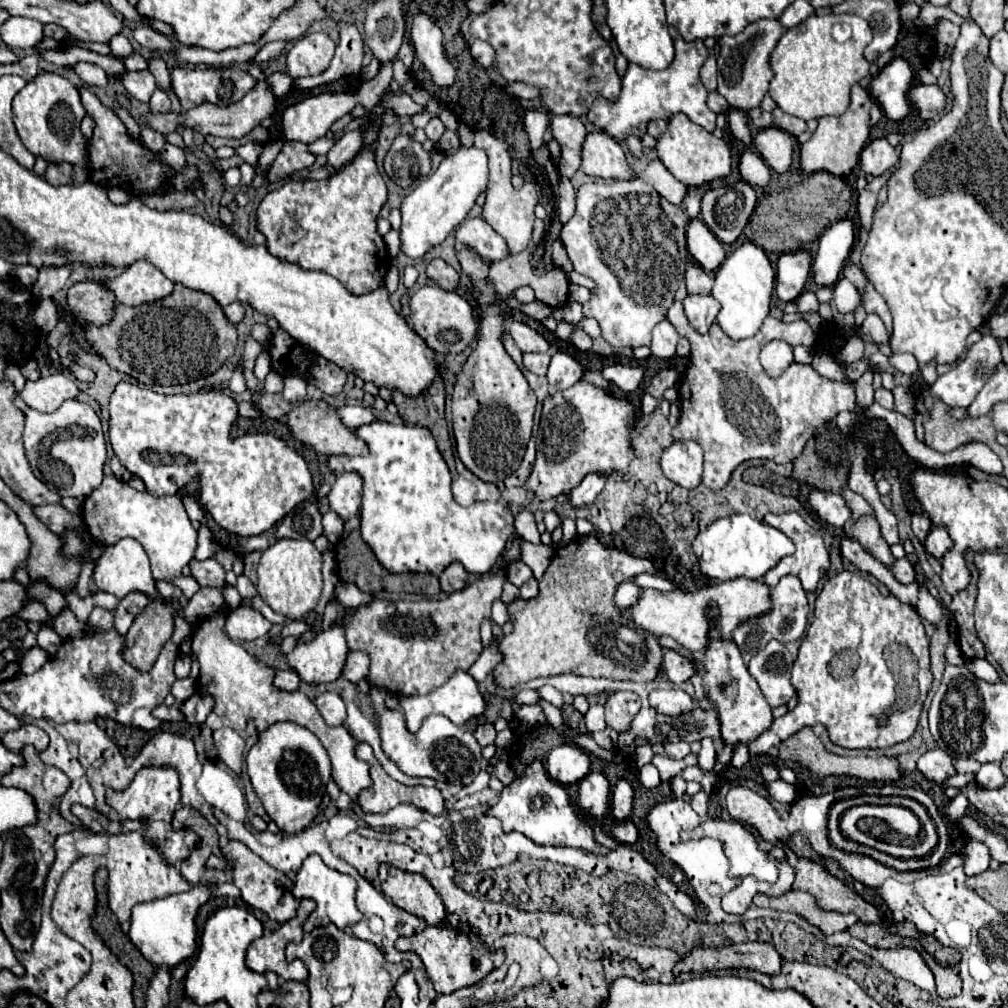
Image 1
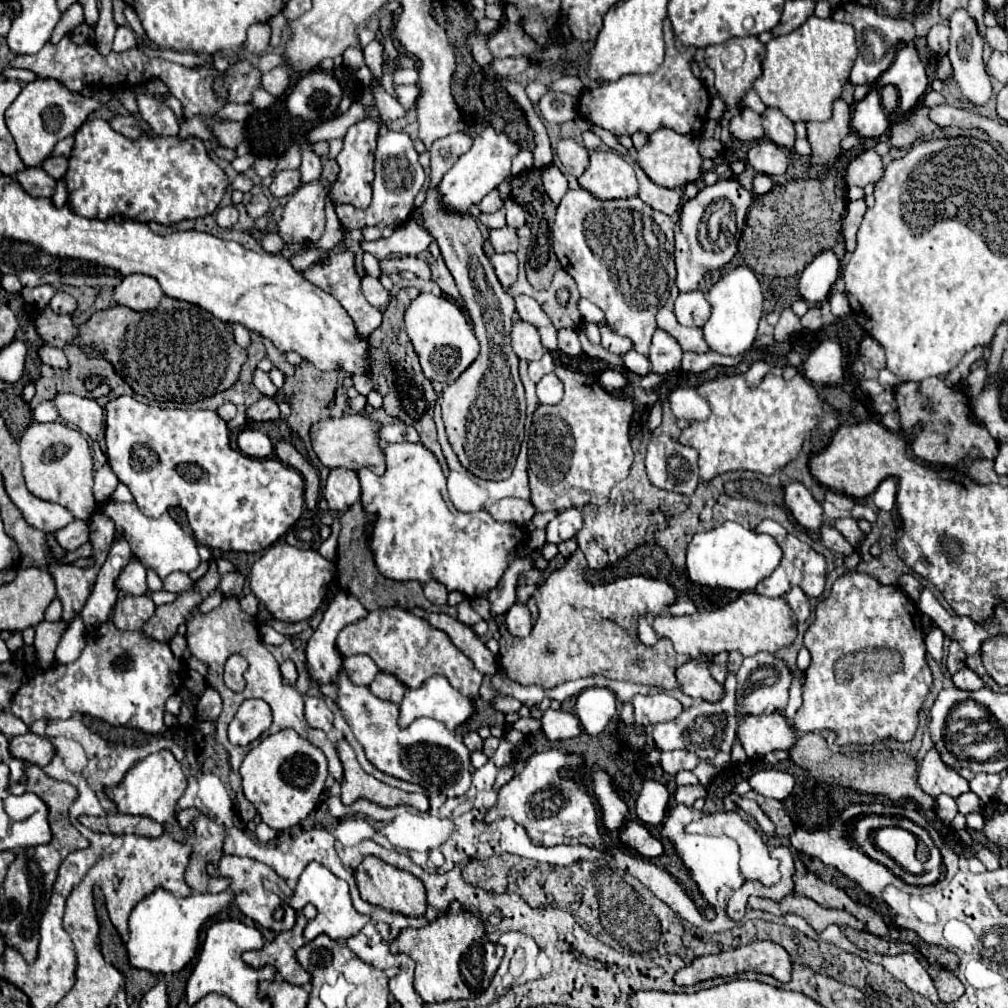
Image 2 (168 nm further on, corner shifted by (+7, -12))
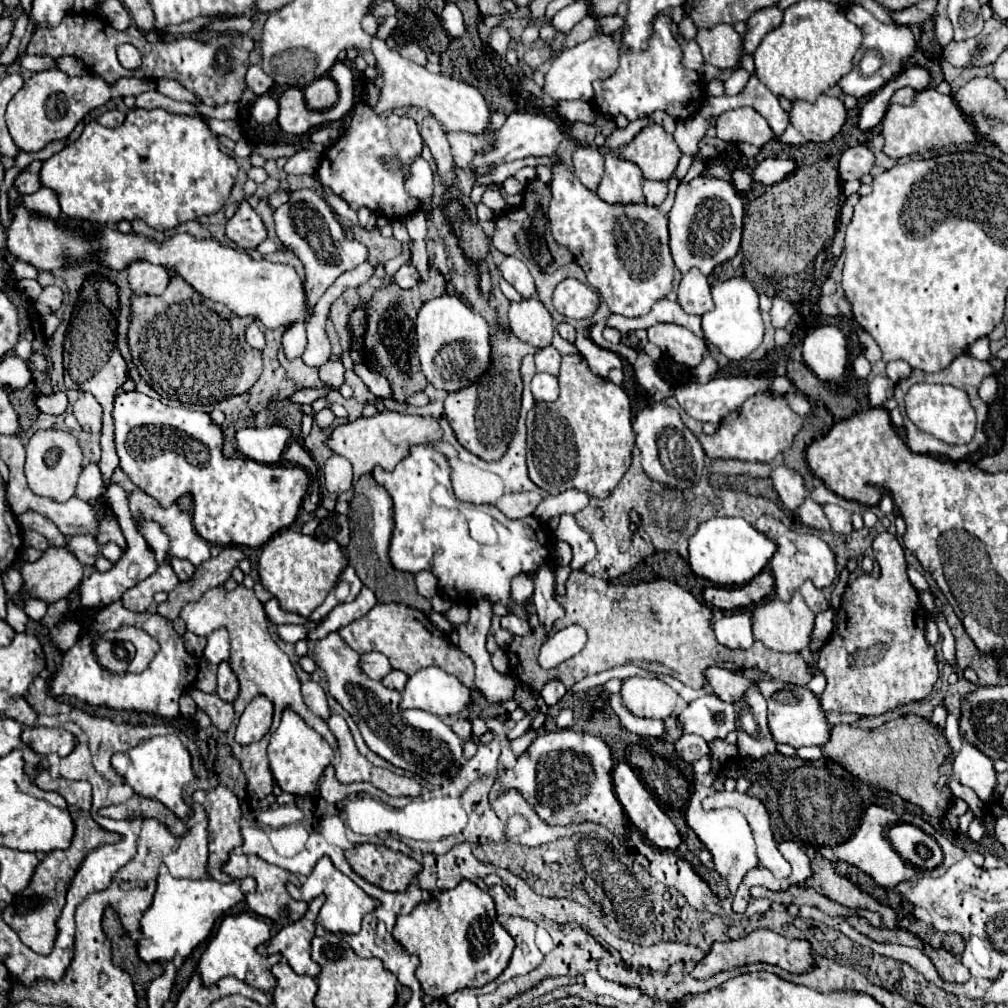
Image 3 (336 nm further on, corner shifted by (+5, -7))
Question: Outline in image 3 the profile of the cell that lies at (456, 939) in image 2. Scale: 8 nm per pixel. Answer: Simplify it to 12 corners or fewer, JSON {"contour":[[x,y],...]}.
{"contour":[[466,879],[402,915],[392,937],[434,999],[484,987],[514,939]]}

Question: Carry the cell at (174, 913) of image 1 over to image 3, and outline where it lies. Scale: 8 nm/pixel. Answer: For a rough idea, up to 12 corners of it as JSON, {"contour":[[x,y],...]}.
{"contour":[[160,865],[142,917],[146,963],[188,957],[242,881],[176,879]]}

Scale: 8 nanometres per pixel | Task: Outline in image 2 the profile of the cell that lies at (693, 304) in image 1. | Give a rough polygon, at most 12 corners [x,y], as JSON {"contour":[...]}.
{"contour":[[702,292],[676,298],[674,314],[682,326],[702,328],[710,304]]}

